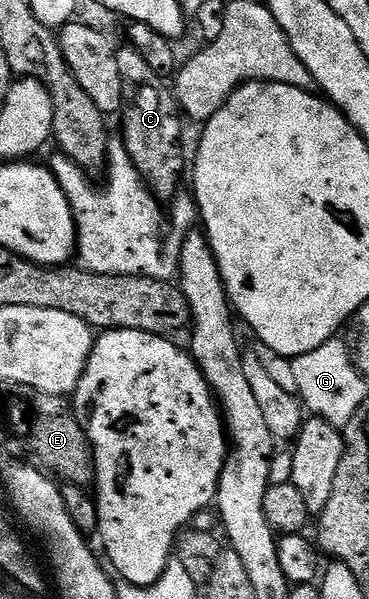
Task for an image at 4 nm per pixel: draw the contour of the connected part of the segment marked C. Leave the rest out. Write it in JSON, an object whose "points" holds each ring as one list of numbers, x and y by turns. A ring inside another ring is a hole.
{"points":[[129,46,116,51,116,66,120,66,120,86,122,87,122,145,128,150,128,158,142,175,142,181,150,193,160,202,173,201,179,195,178,183,182,171,187,171,188,160,182,157,182,124,178,101,173,91,164,85,163,77,152,70,152,66,142,54]]}

